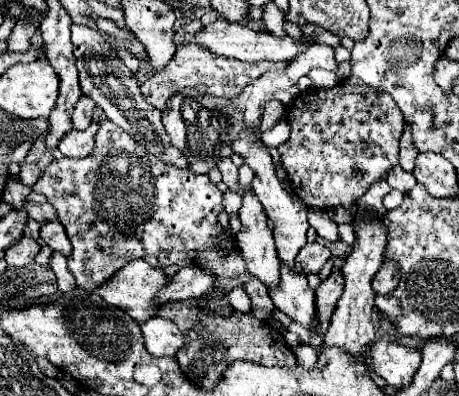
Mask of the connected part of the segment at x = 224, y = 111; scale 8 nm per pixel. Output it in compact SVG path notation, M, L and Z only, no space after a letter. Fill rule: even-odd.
M314 44L312 48L306 48L300 56L296 56L294 62L286 66L286 70L264 72L264 76L248 84L236 100L220 100L216 96L182 88L174 96L170 96L166 108L162 110L164 128L172 138L172 144L188 158L192 172L208 174L212 168L216 168L218 160L232 156L232 140L240 134L240 130L244 130L246 126L260 126L260 118L264 114L266 102L278 100L286 106L292 104L292 100L298 96L298 78L308 74L312 68L324 68L336 72L338 64L334 60L334 48L324 44Z

